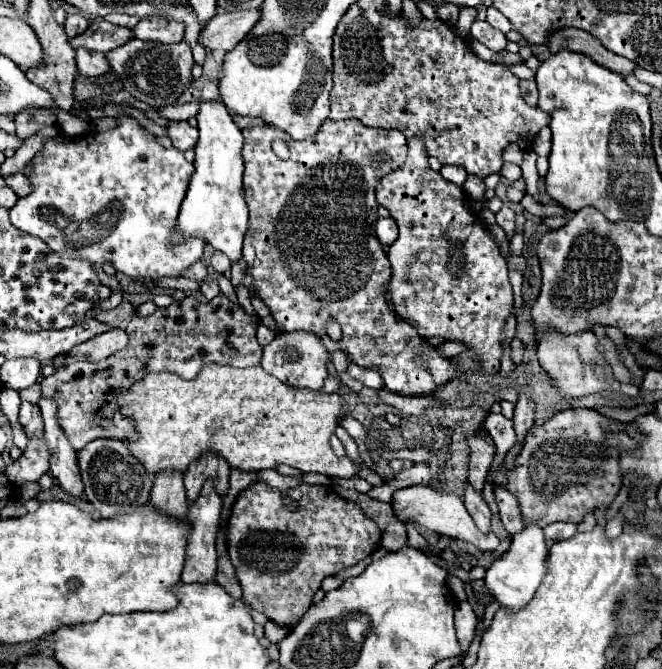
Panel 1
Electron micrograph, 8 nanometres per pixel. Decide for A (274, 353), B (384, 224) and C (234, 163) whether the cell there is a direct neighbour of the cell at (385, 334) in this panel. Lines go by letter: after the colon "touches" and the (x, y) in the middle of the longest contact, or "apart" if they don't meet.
A: touches (313, 333)
B: touches (375, 233)
C: touches (244, 194)

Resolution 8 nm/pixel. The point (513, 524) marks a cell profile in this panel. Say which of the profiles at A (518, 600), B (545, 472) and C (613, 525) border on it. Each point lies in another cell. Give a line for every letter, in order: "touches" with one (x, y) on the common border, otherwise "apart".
A: touches (519, 530)
B: touches (515, 497)
C: apart

